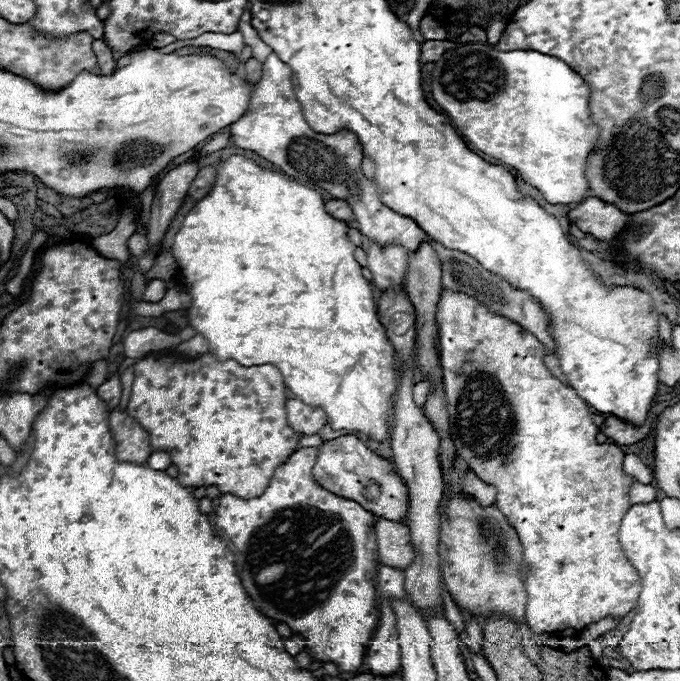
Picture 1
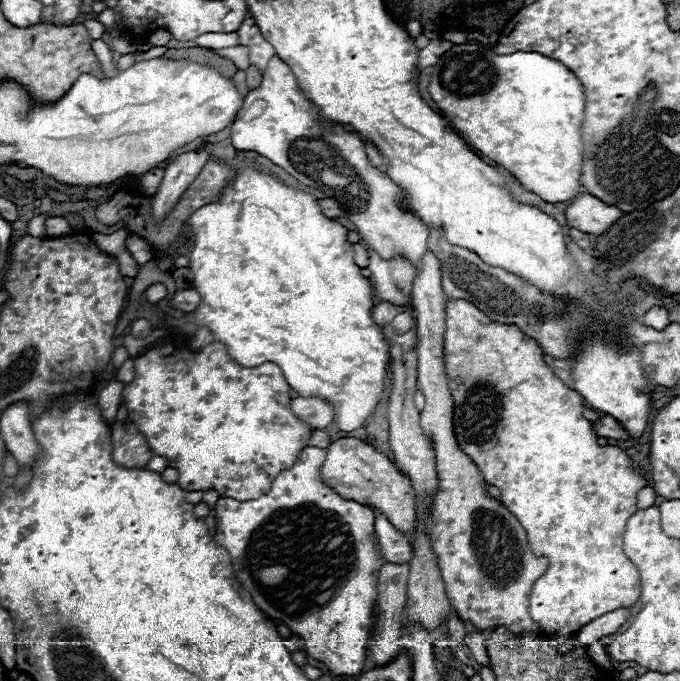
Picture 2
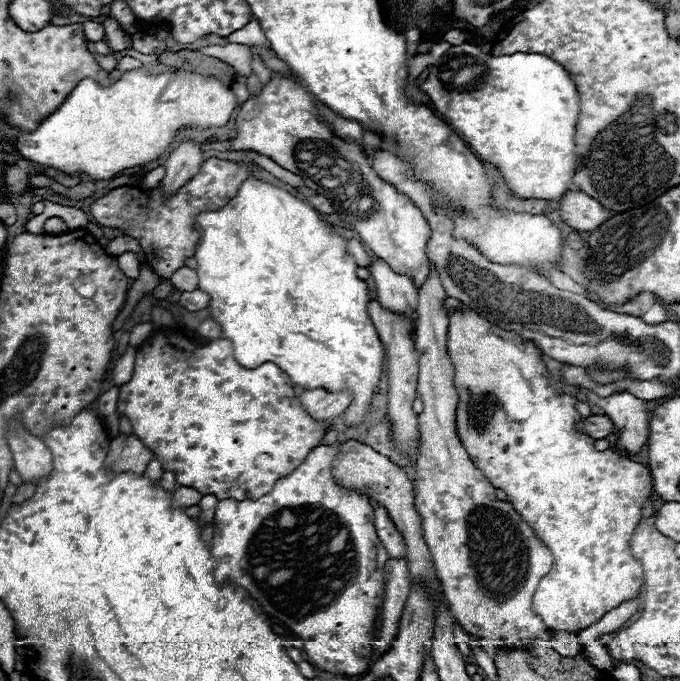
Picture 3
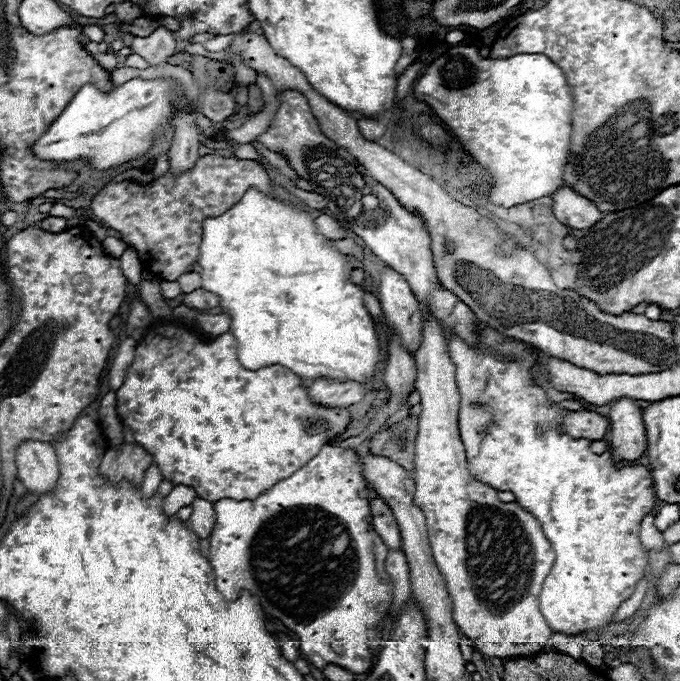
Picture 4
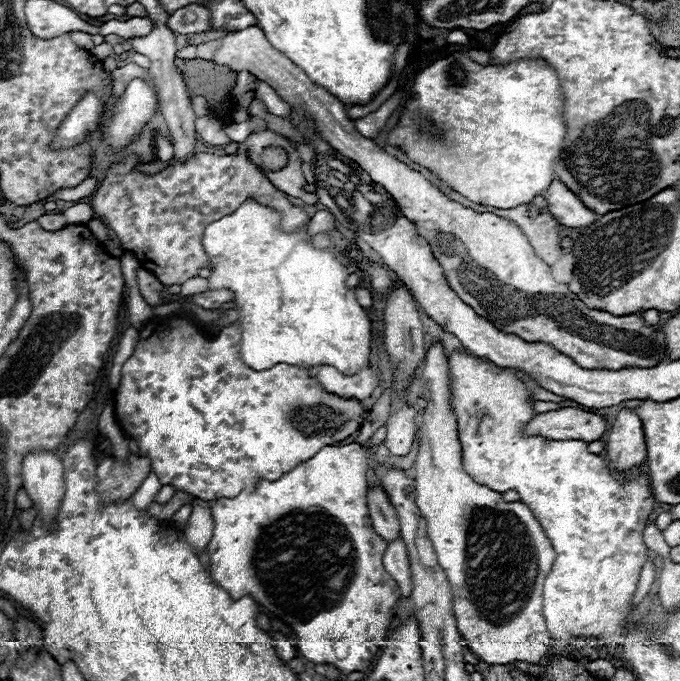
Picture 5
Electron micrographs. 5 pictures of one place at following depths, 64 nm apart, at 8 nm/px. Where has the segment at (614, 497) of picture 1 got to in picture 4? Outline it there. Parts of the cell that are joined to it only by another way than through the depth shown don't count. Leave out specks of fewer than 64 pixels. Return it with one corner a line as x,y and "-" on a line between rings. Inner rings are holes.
480,324
478,332
480,348
472,348
454,332
448,342
448,354
456,366
456,386
462,398
458,424
470,472
496,490
510,490
516,496
516,504
540,522
546,540
552,544
556,562
538,596
540,612
552,632
560,636
578,636
590,630
602,632
610,616
632,596
632,590
646,574
646,556
638,534
642,518
654,508
652,476
644,466
616,464
610,452
594,454
590,450
592,442
586,438
572,438
560,432
562,418
568,410
550,406
544,388
534,382
532,368
536,356
530,350
532,346
506,338
486,324
-
486,348
514,360
498,360
494,354
484,352

